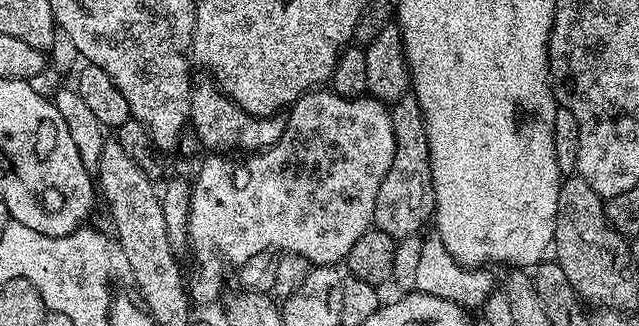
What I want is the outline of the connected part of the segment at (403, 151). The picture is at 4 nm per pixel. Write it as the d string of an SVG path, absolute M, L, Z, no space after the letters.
M413 94L405 95L390 105L390 110L395 153L393 166L389 166L389 174L385 174L381 190L377 190L373 224L376 229L384 231L398 242L408 236L418 237L426 224L428 227L435 214L435 191L429 158L429 138L425 134L425 118L417 98Z

